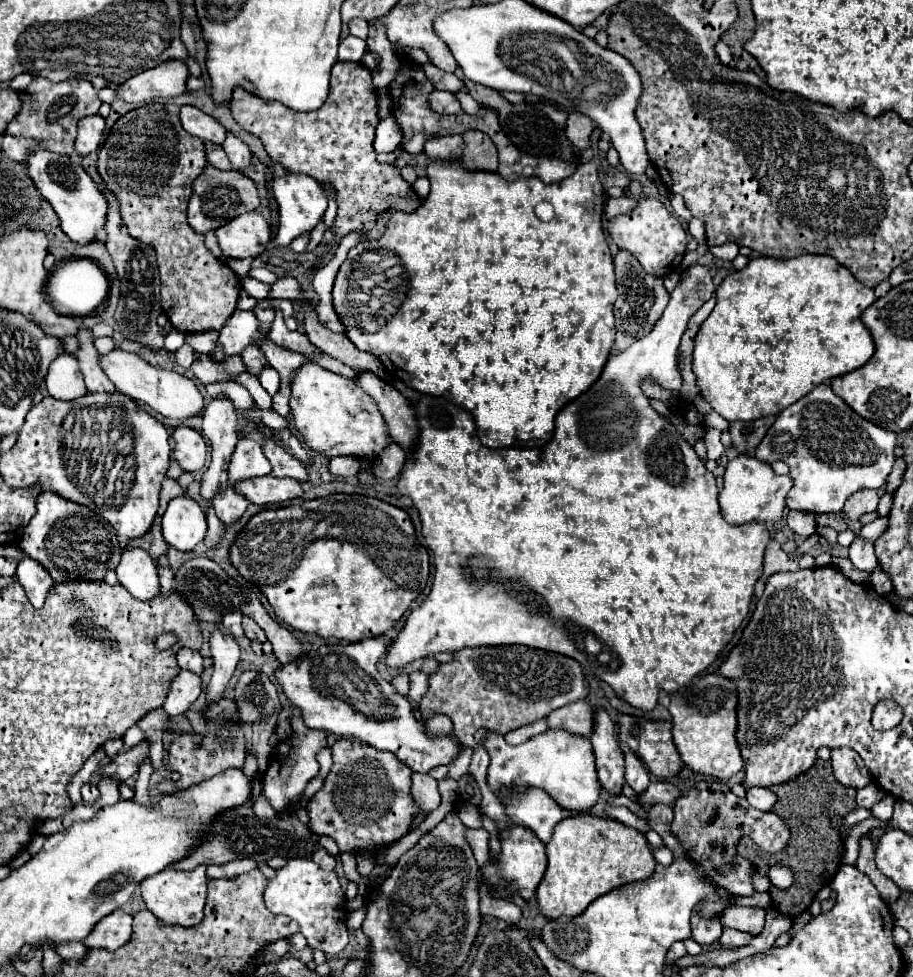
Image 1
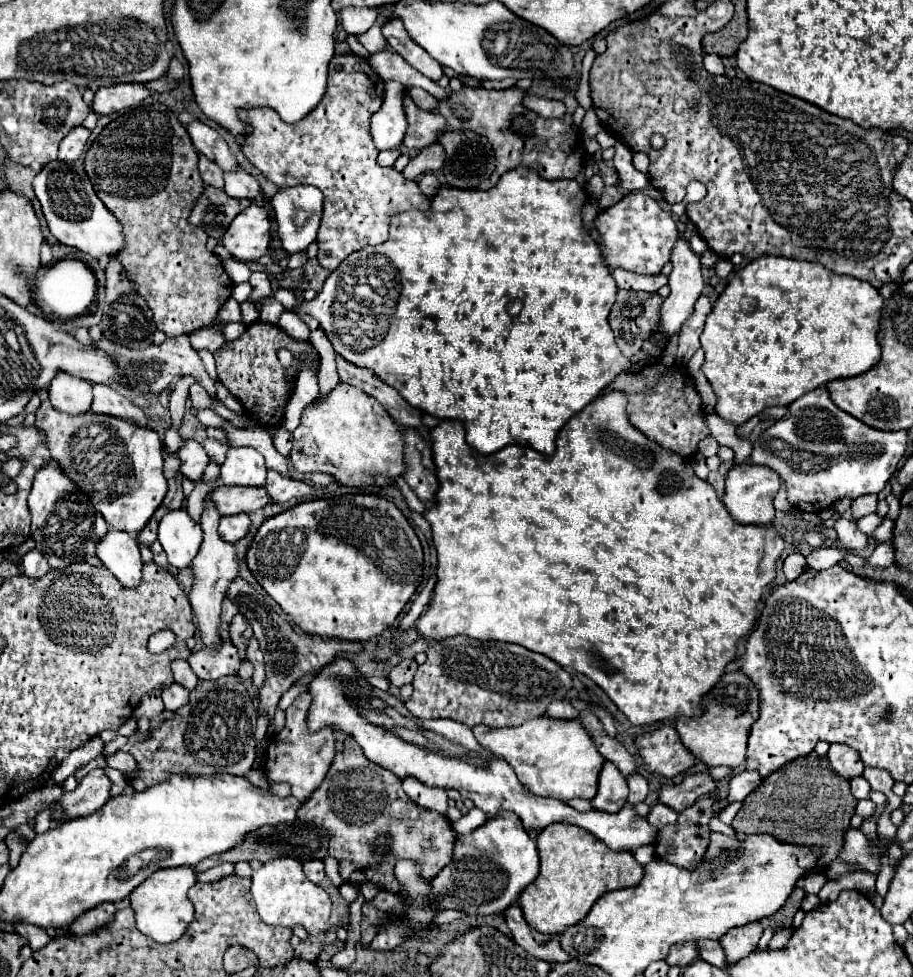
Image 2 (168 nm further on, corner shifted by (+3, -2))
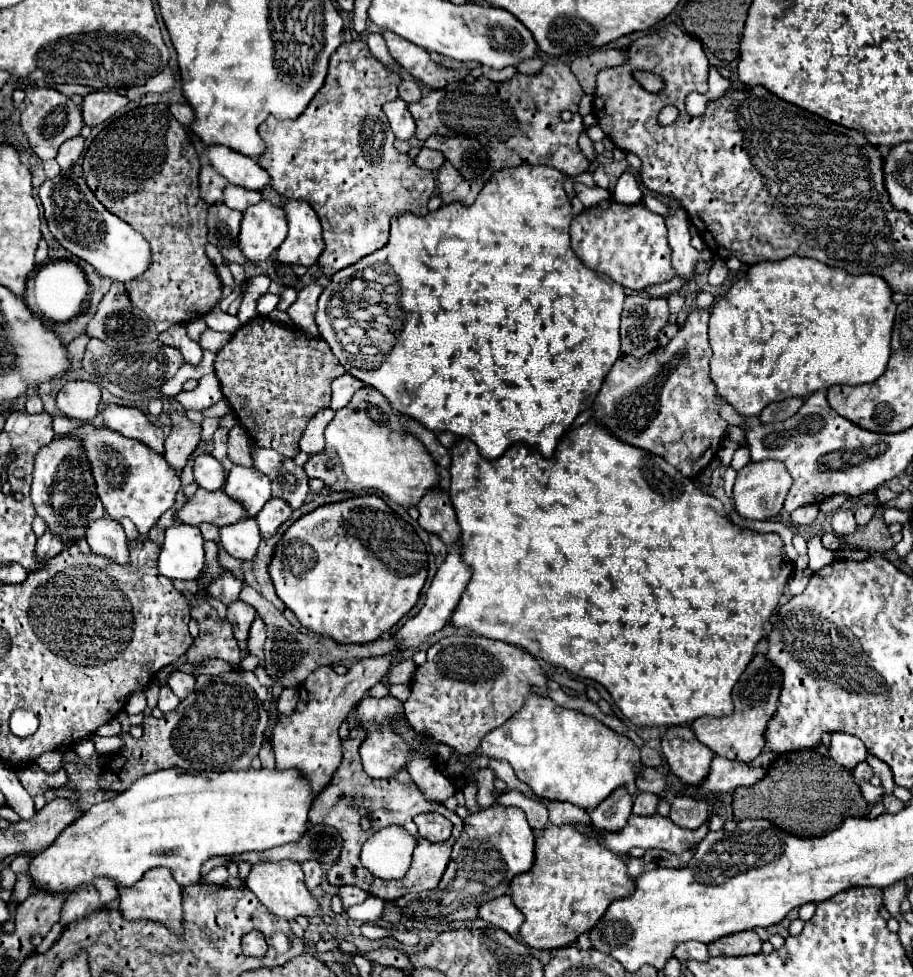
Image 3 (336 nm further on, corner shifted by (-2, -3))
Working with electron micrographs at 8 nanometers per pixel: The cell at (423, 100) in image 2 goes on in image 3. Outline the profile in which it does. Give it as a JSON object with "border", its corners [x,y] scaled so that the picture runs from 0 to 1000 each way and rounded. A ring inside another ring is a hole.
{"border":[[[440,82],[438,84],[438,88],[436,88],[436,100],[440,100],[442,104],[456,104],[456,102],[460,102],[460,98],[462,98],[462,92],[460,92],[460,88],[458,88],[458,84],[453,84],[453,82]]]}

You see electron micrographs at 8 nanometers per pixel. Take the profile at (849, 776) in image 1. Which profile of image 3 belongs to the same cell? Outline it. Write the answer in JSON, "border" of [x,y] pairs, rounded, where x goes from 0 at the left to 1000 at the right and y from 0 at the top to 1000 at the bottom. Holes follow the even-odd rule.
{"border":[[[916,749],[911,751],[911,762],[909,762],[909,774],[916,782],[924,786],[935,786],[940,780],[949,778],[949,764],[944,762],[942,755]]]}

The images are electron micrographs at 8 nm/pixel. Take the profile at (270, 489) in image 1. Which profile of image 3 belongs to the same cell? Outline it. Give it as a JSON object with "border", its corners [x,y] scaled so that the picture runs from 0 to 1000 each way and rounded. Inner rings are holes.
{"border":[[[221,499],[215,502],[215,506],[193,524],[193,532],[199,536],[217,538],[221,534],[230,534],[239,540],[263,534],[267,530],[267,522],[250,512],[243,502],[239,504],[226,504]]]}

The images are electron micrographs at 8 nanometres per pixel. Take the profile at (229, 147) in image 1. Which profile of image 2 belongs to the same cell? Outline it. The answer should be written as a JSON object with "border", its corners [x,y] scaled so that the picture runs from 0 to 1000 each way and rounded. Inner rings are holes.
{"border":[[[262,171],[260,175],[246,177],[246,191],[244,193],[253,202],[277,204],[284,198],[284,187],[275,177],[271,177],[266,171]]]}

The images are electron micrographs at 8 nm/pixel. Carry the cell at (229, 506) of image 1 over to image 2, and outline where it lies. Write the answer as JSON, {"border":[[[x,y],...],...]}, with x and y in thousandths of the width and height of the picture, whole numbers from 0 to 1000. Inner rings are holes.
{"border":[[[268,525],[246,527],[246,529],[242,529],[242,535],[240,535],[240,548],[246,554],[257,556],[273,544],[273,537],[275,537],[275,533],[273,533],[273,529]]]}

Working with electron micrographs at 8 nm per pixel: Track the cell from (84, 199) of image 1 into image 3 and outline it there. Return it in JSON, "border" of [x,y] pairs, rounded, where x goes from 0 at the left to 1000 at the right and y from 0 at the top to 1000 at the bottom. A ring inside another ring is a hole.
{"border":[[[92,182],[50,184],[44,192],[48,221],[57,242],[81,262],[94,266],[103,276],[125,289],[138,291],[156,282],[164,272],[164,250],[129,221],[120,219],[105,201],[94,192]]]}

